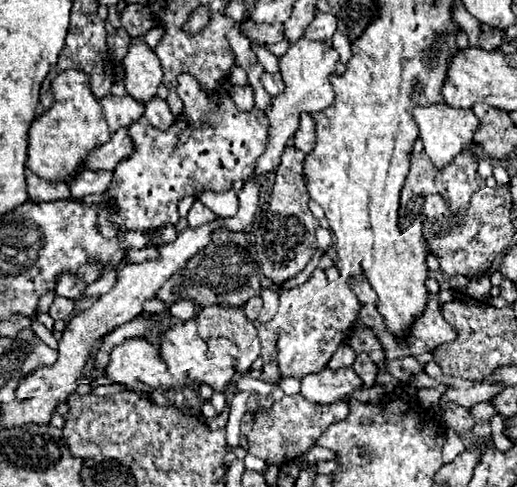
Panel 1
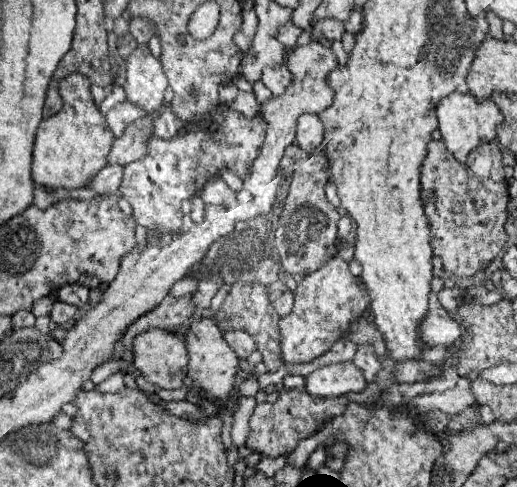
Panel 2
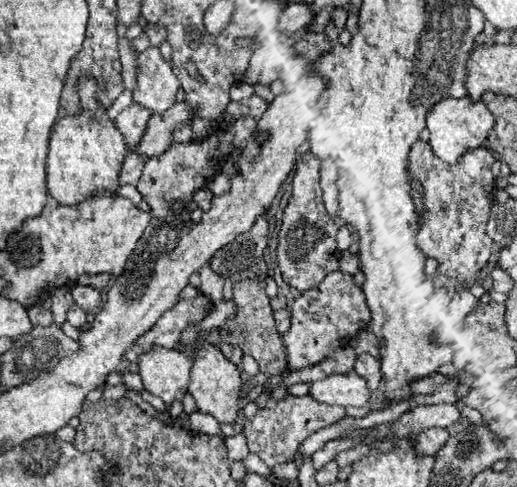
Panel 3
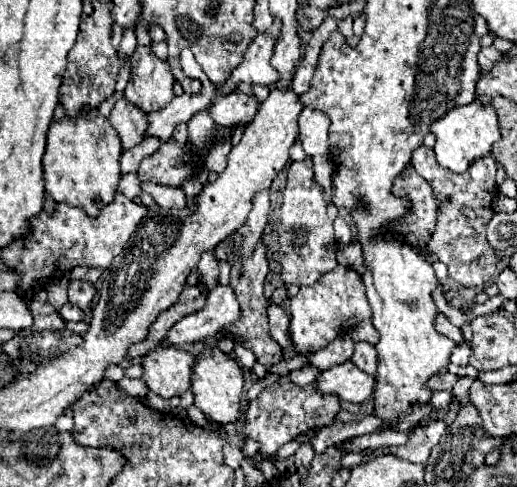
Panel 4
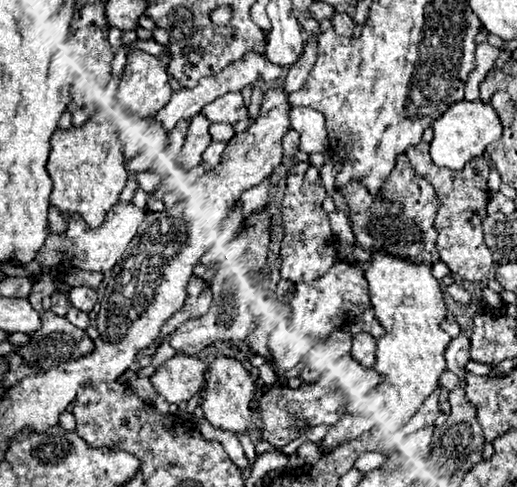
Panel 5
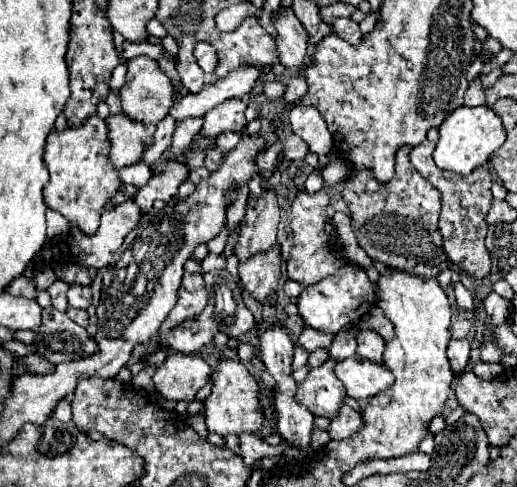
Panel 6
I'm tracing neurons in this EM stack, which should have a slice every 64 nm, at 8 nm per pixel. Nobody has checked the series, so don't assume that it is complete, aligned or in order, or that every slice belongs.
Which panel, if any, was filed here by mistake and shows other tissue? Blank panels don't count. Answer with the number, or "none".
none

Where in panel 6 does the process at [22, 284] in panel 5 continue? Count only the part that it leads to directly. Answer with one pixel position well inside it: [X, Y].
[29, 289]

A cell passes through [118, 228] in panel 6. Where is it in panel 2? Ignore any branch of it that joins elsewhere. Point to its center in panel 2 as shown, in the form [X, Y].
[37, 251]

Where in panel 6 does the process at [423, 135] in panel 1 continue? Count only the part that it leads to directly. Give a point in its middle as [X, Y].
[469, 136]

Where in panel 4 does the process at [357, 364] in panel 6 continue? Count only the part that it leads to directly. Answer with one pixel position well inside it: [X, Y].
[347, 380]

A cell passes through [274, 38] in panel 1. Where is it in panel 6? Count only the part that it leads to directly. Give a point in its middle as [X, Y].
[333, 12]

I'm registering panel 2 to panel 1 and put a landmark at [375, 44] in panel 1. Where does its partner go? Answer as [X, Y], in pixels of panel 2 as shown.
[378, 46]

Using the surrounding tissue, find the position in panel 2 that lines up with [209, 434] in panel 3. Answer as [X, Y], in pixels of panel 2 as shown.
[211, 421]

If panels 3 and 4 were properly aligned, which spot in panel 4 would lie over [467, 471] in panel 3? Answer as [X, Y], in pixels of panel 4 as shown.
[462, 465]

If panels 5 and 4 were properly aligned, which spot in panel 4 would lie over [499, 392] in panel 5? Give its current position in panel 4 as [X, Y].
[503, 396]

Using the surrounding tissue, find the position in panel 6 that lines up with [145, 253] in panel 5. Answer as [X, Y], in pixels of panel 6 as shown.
[141, 249]

